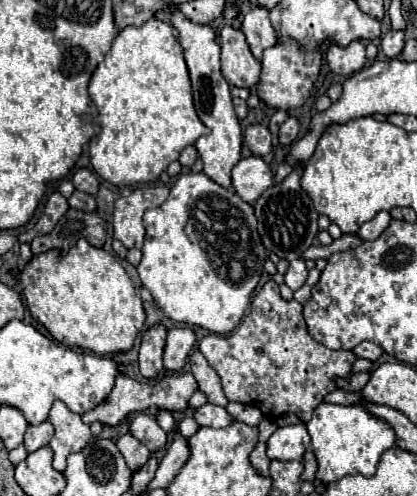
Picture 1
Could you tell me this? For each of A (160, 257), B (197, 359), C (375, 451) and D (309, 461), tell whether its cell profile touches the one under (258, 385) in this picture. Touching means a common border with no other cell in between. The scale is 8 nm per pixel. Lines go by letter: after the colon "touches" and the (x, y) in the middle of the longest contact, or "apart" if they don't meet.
A: touches (232, 331)
B: touches (215, 371)
C: touches (313, 412)
D: apart

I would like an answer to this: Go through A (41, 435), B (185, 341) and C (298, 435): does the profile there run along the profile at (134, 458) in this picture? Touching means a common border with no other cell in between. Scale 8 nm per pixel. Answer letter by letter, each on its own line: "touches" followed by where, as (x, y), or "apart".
A: apart
B: apart
C: apart

